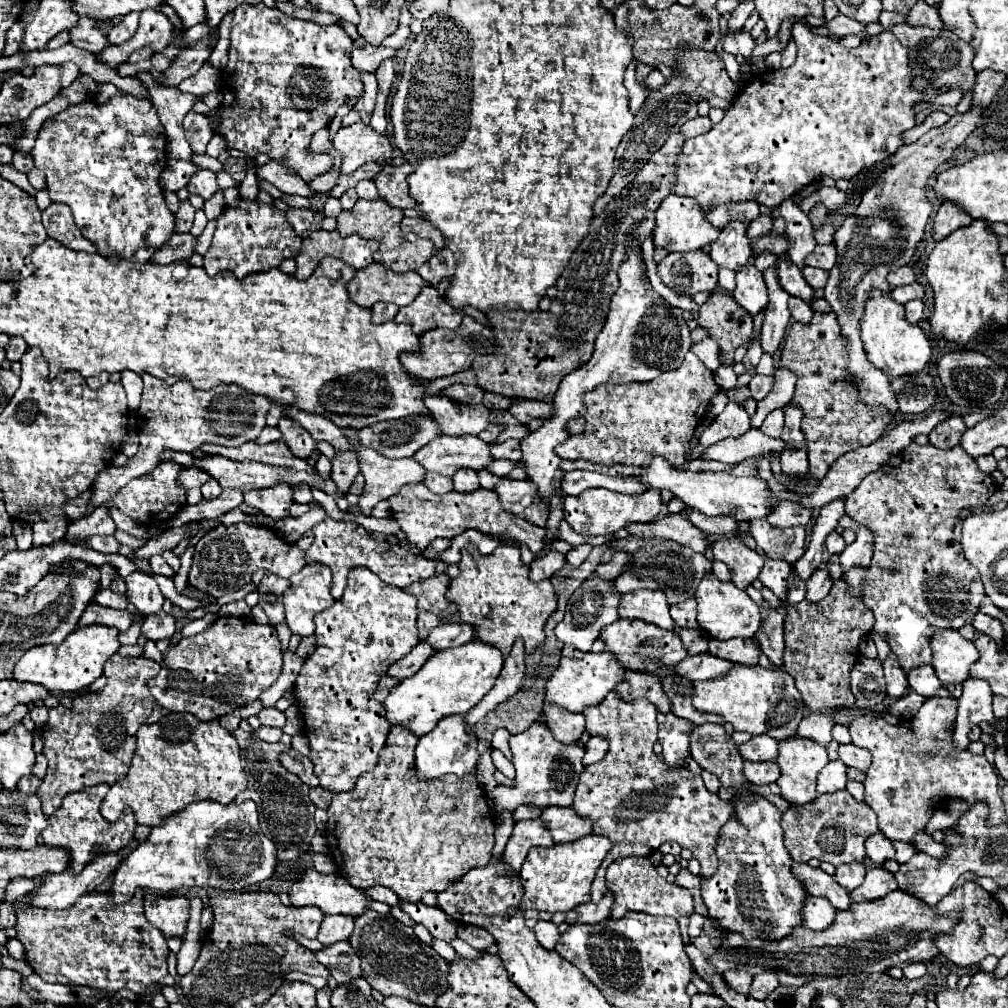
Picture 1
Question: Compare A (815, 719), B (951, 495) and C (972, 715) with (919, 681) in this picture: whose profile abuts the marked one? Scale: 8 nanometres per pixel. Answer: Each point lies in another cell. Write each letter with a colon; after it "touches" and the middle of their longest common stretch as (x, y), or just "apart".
A: apart
B: touches (918, 666)
C: apart

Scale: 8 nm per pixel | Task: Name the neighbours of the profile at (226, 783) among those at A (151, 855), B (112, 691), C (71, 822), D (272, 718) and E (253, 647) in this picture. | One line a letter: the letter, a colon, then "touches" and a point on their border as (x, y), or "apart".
A: touches (190, 804)
B: touches (132, 758)
C: touches (100, 804)
D: apart
E: touches (194, 716)

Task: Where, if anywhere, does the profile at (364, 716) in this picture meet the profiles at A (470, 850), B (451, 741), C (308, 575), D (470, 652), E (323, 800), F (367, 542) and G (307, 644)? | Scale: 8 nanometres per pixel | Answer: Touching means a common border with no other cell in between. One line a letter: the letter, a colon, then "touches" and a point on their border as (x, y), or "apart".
A: touches (371, 769)
B: apart
C: touches (320, 612)
D: touches (386, 714)
E: touches (326, 788)
F: touches (369, 570)
G: touches (314, 648)

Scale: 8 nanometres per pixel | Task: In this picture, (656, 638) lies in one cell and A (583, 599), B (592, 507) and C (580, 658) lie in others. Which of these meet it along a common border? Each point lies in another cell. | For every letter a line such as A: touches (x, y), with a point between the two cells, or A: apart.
A: touches (608, 624)
B: apart
C: touches (618, 658)

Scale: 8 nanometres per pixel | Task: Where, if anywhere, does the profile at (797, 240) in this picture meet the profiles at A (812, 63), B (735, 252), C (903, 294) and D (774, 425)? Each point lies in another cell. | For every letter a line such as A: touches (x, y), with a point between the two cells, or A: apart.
A: touches (784, 198)
B: apart
C: apart
D: apart

